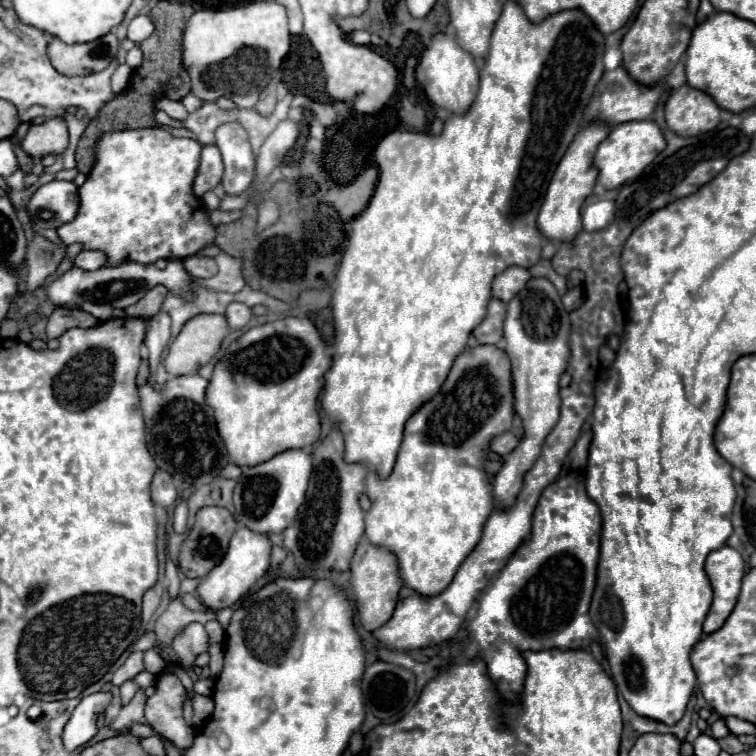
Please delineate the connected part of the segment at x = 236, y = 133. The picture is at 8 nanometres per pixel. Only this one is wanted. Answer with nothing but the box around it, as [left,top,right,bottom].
[216,122,254,194]

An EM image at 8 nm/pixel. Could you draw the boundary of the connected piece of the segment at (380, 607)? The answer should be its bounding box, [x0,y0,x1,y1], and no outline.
[350,540,402,632]

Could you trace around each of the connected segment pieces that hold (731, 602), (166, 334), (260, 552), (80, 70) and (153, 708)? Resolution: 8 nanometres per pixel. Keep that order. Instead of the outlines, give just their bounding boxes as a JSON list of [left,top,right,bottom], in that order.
[[704,546,744,634],[144,312,170,376],[198,526,272,610],[48,32,118,76],[144,670,194,752]]

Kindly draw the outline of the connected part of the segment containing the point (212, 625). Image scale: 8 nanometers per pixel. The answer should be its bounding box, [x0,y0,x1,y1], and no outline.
[205,620,225,643]

